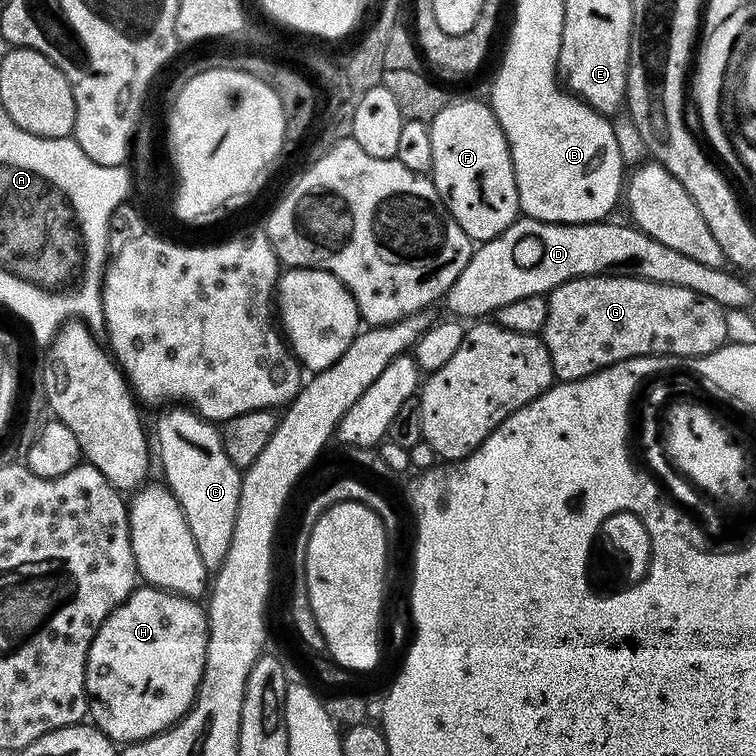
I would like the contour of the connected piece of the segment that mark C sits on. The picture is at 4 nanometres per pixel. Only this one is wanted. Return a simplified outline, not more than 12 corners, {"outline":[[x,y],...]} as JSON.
{"outline":[[180,406],[156,424],[163,483],[198,558],[230,550],[242,472],[213,421]]}

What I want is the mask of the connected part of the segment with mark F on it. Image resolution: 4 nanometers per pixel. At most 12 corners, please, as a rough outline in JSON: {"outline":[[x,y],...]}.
{"outline":[[456,100],[428,124],[430,179],[474,242],[521,215],[491,107]]}

